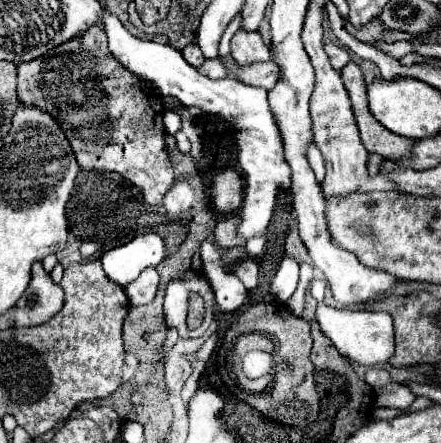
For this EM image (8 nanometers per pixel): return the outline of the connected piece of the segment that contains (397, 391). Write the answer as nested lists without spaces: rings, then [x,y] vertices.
[[[390,382],[378,390],[378,394],[374,398],[374,406],[390,406],[390,408],[404,410],[404,408],[412,406],[414,400],[416,400],[416,396],[404,384]]]

